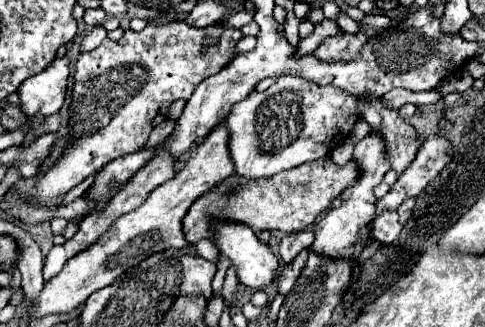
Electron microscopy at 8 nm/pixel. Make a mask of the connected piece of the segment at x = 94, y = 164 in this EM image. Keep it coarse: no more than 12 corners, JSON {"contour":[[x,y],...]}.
{"contour":[[148,24],[80,54],[54,204],[142,148],[240,30]]}

